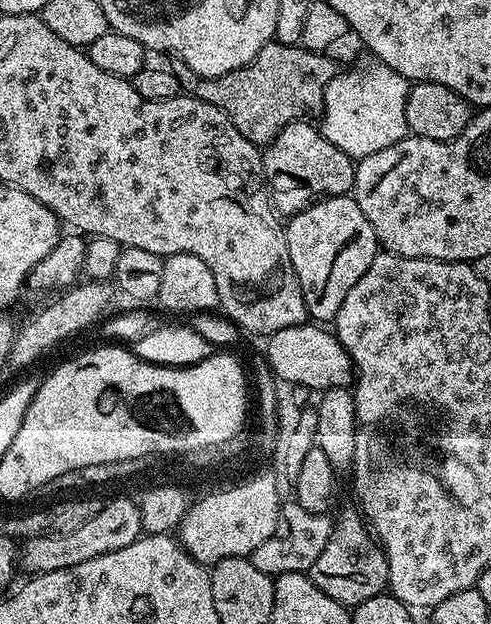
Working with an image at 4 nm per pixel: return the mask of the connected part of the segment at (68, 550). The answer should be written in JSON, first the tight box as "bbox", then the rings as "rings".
{"bbox":[20,499,142,576],"rings":[[[114,499],[111,503],[103,502],[93,517],[84,521],[84,525],[73,527],[71,531],[25,540],[20,547],[20,563],[30,570],[31,576],[52,573],[56,569],[80,565],[80,561],[92,561],[92,557],[124,549],[124,545],[132,545],[132,541],[139,539],[142,534],[141,506],[135,500],[133,503],[130,499]]]}

